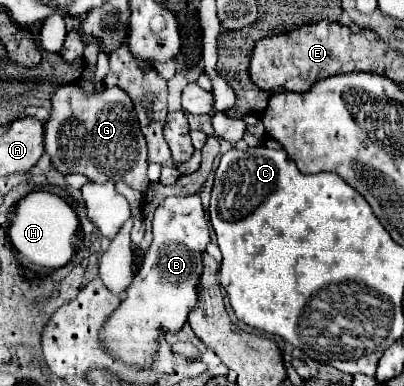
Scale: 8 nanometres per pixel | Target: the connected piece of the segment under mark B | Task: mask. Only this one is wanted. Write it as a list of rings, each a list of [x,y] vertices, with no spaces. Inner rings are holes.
[[[199,195],[169,197],[159,203],[153,219],[153,243],[145,251],[143,265],[127,287],[125,299],[101,331],[105,347],[115,357],[129,365],[149,367],[159,331],[177,331],[183,327],[187,313],[197,305],[197,283],[203,269],[201,253],[207,243],[209,229]]]

